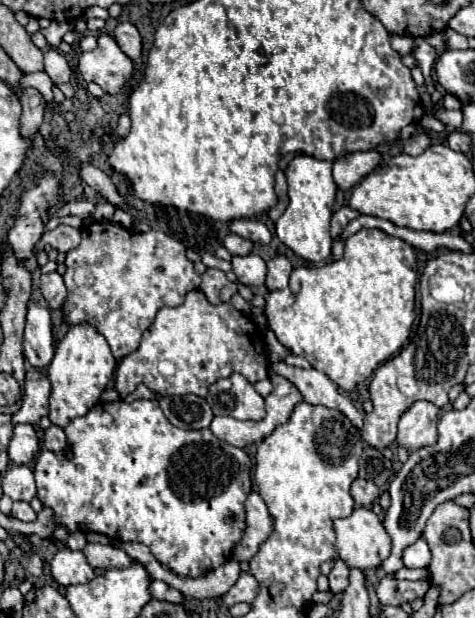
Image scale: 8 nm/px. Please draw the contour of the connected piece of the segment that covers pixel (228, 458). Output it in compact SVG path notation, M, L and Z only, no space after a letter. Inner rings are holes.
M157 398L153 400L135 400L135 402L125 402L125 400L117 400L117 402L99 402L95 408L91 408L83 418L75 418L67 428L67 442L73 448L73 458L67 460L63 454L55 454L49 450L43 450L37 456L35 462L35 482L37 482L37 498L43 502L43 506L53 508L55 512L55 526L63 524L69 528L69 532L75 530L83 530L83 532L99 532L105 534L109 538L117 540L133 540L133 542L141 542L145 546L149 546L149 550L153 552L153 556L167 566L169 570L173 570L179 576L189 576L189 578L197 578L203 576L211 570L215 570L217 566L225 564L227 560L231 560L231 550L235 548L235 542L239 542L239 538L243 538L243 530L245 530L245 500L247 494L251 494L251 458L247 456L245 450L231 446L227 442L217 440L209 428L203 430L181 430L177 426L173 426L165 414L159 408ZM235 514L237 520L229 520L229 516Z

